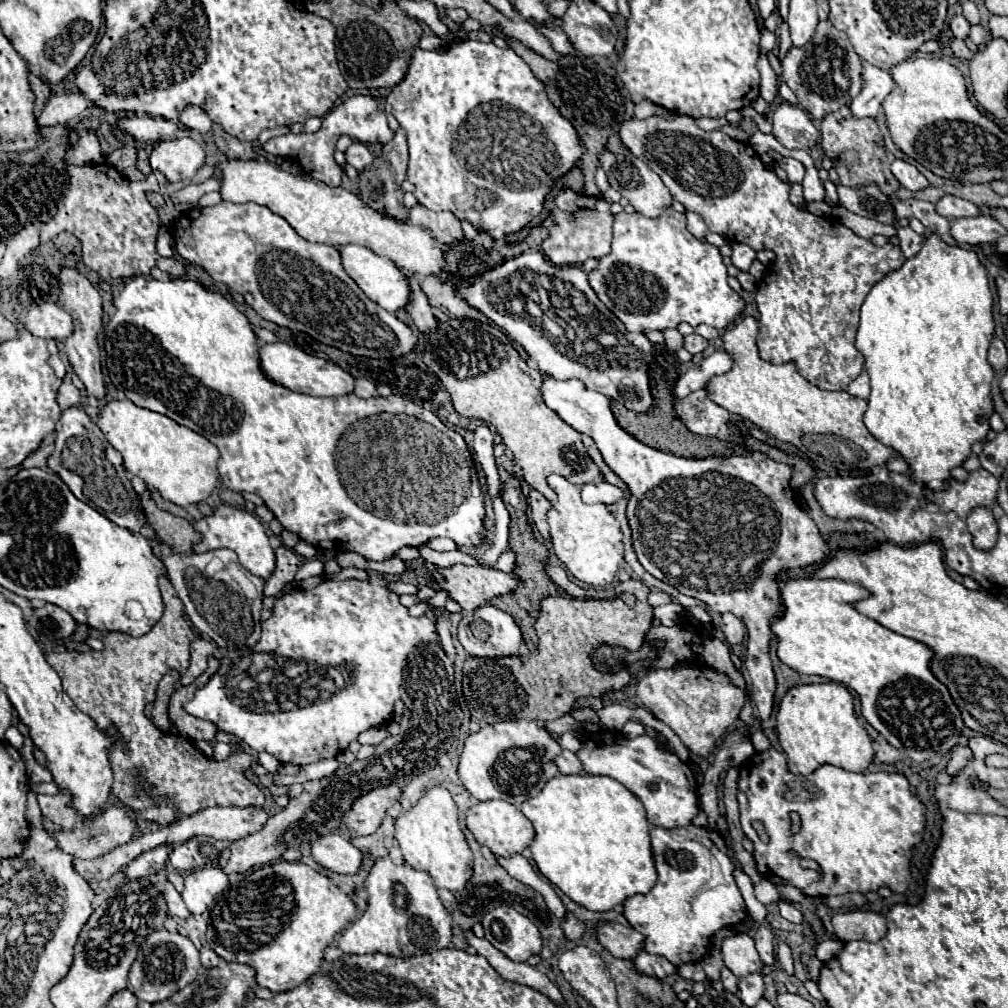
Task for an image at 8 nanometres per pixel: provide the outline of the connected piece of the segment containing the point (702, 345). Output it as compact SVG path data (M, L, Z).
M688 334L688 336L684 336L684 348L690 354L698 354L698 352L704 352L708 348L708 340L704 340L698 334Z

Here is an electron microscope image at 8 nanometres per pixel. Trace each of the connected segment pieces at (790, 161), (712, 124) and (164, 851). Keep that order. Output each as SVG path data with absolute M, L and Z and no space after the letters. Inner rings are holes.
M782 158L780 166L786 170L790 182L802 182L802 178L804 178L804 166L798 160L794 160L794 158Z
M698 118L696 119L696 124L702 130L713 131L713 130L720 129L724 126L728 126L729 122L725 118L721 118L721 119Z
M160 846L160 848L154 848L154 850L148 850L144 854L140 854L134 862L130 862L122 874L126 876L126 880L146 880L154 874L158 874L160 870L166 868L166 862L168 862L168 854L170 854L170 846Z

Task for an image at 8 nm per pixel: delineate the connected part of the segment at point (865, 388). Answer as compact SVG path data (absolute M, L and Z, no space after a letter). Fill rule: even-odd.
M862 372L854 382L848 384L848 394L856 396L856 398L868 398L870 384L868 384L868 374L866 372Z

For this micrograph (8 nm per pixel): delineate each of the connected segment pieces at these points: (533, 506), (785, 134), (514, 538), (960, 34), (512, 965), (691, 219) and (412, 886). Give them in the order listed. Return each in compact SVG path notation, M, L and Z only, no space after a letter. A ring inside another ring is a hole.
M530 490L528 492L528 504L530 504L530 510L532 510L532 518L534 518L534 524L536 524L536 528L540 530L540 534L544 536L544 538L548 538L550 534L548 534L548 522L546 522L546 518L544 518L544 514L548 512L548 508L552 506L540 492L536 492L536 490Z
M778 104L772 112L774 138L788 150L810 150L818 144L818 130L800 106Z
M515 476L504 483L500 494L510 514L508 550L516 554L516 568L512 570L512 574L518 578L518 590L514 590L514 594L504 594L504 596L492 598L490 604L504 610L506 614L510 614L514 618L514 622L518 622L518 626L522 630L522 638L524 638L528 650L536 650L538 638L536 638L536 632L534 632L534 622L536 622L536 618L540 614L540 600L550 594L548 586L552 584L550 578L546 576L546 570L544 570L548 550L534 538L532 528L526 522L525 509L528 505L525 496L521 495L521 484ZM520 497L523 497L521 502Z
M958 14L958 16L954 16L954 20L950 22L950 30L952 30L954 38L964 40L964 38L968 36L968 32L970 32L970 24L966 22L966 18L964 18L962 14Z
M466 932L466 940L470 946L474 946L474 950L484 956L488 960L488 964L504 978L504 980L514 980L516 984L524 984L530 986L534 990L538 990L540 994L546 994L554 1004L562 1006L564 1004L564 996L560 994L560 990L548 980L546 974L538 972L534 966L524 964L524 962L512 962L510 958L506 958L506 954L502 954L500 950L496 950L490 942L486 942L484 938L476 938L472 932Z
M686 212L684 216L686 216L686 228L690 230L692 236L704 238L704 236L708 234L708 226L706 226L706 222L702 220L702 216L698 216L698 214L694 214L694 212Z
M380 856L372 864L366 880L364 880L366 892L368 892L368 908L364 914L348 924L342 930L338 946L346 954L370 954L370 952L384 952L392 956L414 956L414 954L426 954L434 952L438 948L448 948L452 940L452 918L448 910L442 906L438 898L438 890L434 886L434 880L430 878L428 872L416 870L410 864L394 864L390 856Z

